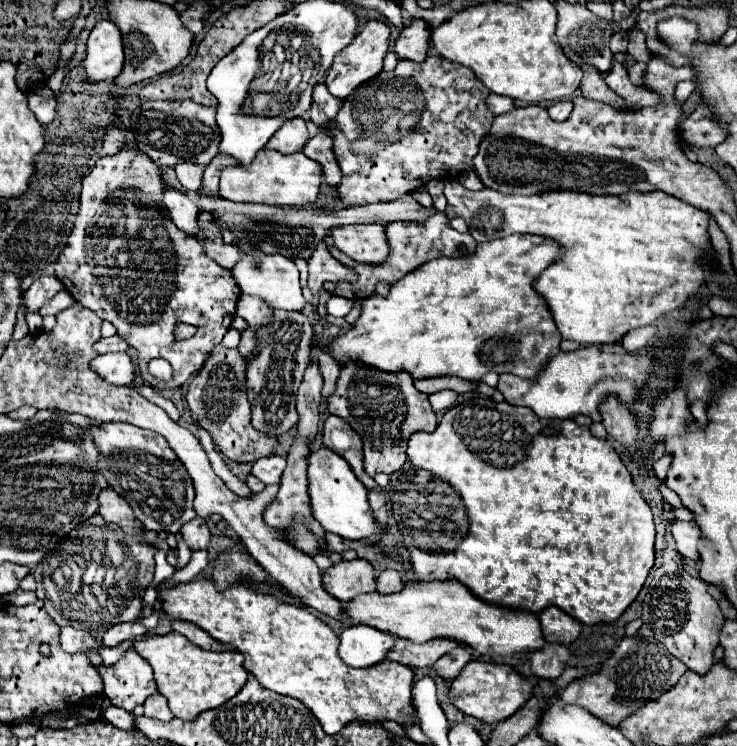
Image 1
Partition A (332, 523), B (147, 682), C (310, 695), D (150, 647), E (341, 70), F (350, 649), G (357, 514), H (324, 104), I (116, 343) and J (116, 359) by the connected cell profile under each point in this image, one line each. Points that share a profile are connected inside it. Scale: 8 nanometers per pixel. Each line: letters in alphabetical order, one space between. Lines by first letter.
A G
B
C
D
E
F
H
I
J

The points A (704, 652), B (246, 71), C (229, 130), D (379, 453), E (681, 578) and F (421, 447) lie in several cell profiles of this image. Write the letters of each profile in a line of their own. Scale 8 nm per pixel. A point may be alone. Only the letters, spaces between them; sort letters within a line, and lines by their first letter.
A E
B C
D
F

